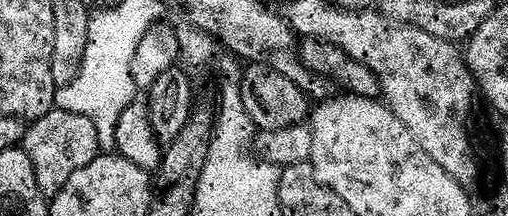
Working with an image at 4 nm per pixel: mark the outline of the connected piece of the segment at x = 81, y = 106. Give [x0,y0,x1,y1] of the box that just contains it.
[55,34,137,152]

